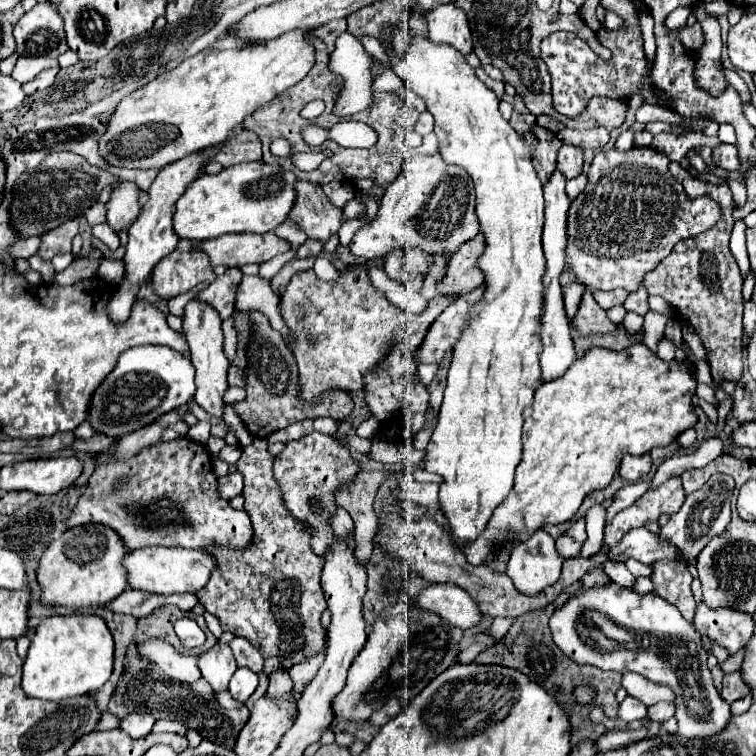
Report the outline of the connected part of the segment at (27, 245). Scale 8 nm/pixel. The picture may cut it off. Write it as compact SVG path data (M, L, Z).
M31 236L25 240L17 240L15 244L11 244L9 252L13 254L13 258L29 258L33 254L37 254L41 246L41 236Z

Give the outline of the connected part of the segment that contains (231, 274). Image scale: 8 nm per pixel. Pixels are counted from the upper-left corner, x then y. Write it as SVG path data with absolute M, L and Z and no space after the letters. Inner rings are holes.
M227 268L227 272L215 278L203 292L199 292L197 298L215 306L215 310L225 320L235 312L235 296L237 296L241 278L243 278L243 272L239 268Z

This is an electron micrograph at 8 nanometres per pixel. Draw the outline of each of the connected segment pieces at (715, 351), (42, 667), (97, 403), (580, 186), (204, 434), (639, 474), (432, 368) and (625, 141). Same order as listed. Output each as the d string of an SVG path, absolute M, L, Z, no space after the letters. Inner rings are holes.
M677 162L669 164L671 174L685 186L685 193L689 198L711 194L725 206L725 214L713 230L707 230L703 234L697 234L693 238L681 240L667 258L663 258L651 272L645 274L645 288L649 294L665 298L675 310L679 312L681 318L685 318L699 338L703 340L705 348L709 350L709 366L715 382L719 384L721 380L731 380L737 382L741 380L743 374L743 328L741 328L741 316L743 316L743 278L741 270L737 266L737 260L733 258L729 250L729 236L733 228L733 194L729 190L729 184L711 184L711 182L701 182L697 178L691 178L687 170L683 170Z
M65 614L45 618L35 634L23 664L23 690L31 698L59 702L101 688L113 672L115 642L97 614Z
M137 346L125 350L115 370L95 390L89 408L89 422L95 432L121 438L159 418L161 414L187 404L195 394L195 368L189 356L169 346Z
M584 173L569 180L566 184L566 192L571 202L585 189L587 184L587 175Z
M199 421L195 426L189 428L187 437L205 444L210 437L210 424L206 421Z
M625 454L619 466L619 476L629 480L629 482L637 482L649 476L651 470L651 456L643 454L643 456L633 456L633 454Z
M419 364L419 380L429 384L439 370L439 364Z
M625 130L625 132L621 132L619 134L619 138L615 140L615 150L629 150L629 148L633 148L633 136L635 136L635 132L633 130Z

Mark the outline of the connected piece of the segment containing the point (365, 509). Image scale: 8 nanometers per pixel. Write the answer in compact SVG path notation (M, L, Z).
M361 471L353 481L353 486L337 492L337 506L347 510L355 522L355 558L357 562L367 562L373 552L373 536L377 532L377 514L375 514L375 496L379 486L394 471Z

